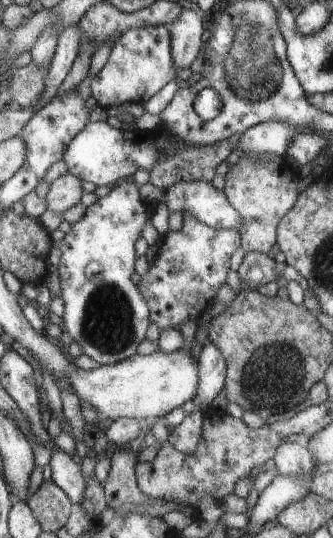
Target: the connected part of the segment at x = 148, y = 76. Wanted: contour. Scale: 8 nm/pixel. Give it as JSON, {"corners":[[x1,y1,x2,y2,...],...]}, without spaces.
{"corners":[[150,25,126,29,114,43,105,66,91,82,91,96,104,109,124,102,143,105,158,90,176,79,174,58,171,56,171,32,166,25]]}

